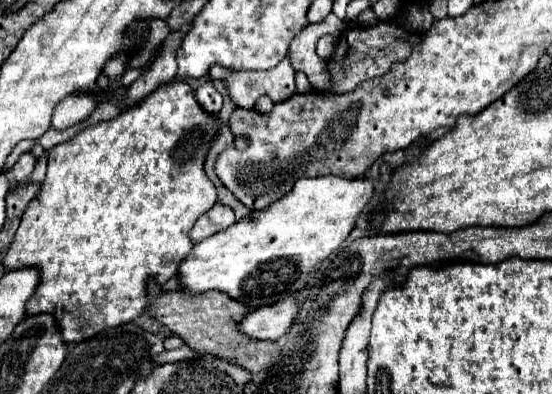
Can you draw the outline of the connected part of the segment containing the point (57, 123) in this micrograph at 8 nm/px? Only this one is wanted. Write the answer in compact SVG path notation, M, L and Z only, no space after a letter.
M91 92L87 94L71 94L67 96L67 100L63 100L59 104L59 108L55 108L55 116L53 116L53 128L55 130L65 130L81 120L85 120L95 108L97 108L99 100L95 100L95 96L91 96Z

